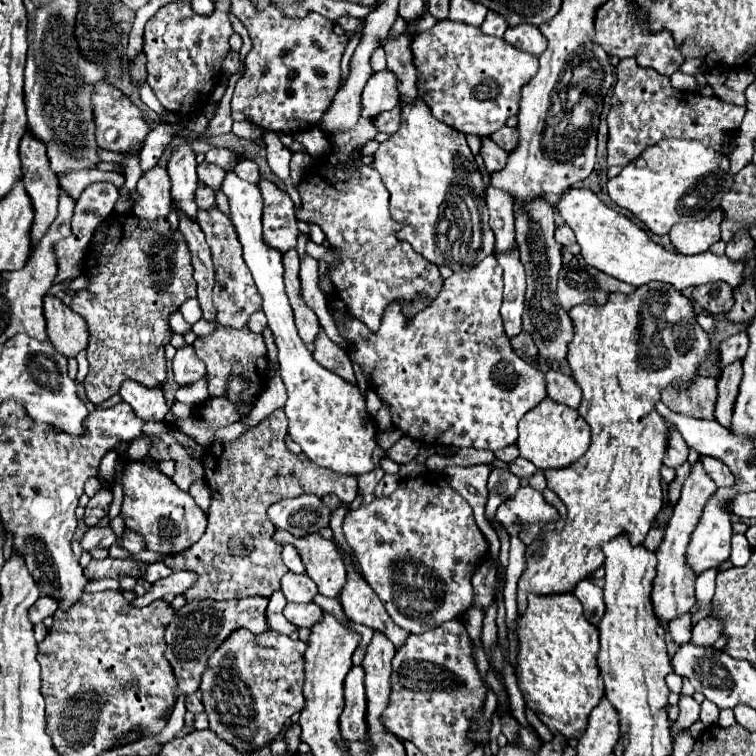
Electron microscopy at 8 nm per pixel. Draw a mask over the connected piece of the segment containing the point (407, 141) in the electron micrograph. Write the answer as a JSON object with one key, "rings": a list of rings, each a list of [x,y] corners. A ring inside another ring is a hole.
{"rings":[[[420,92],[414,102],[400,100],[398,106],[402,110],[402,124],[398,132],[390,134],[390,138],[380,144],[370,164],[390,192],[392,218],[402,224],[396,238],[410,242],[412,248],[432,264],[444,264],[452,270],[468,270],[494,252],[494,234],[488,226],[488,208],[484,202],[486,186],[466,142],[466,134],[460,134],[458,130],[452,130],[452,126],[436,120],[424,102],[424,94]]]}

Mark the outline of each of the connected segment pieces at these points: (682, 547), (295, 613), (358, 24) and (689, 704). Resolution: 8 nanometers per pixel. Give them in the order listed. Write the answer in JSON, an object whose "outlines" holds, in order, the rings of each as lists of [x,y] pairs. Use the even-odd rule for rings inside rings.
{"outlines":[[[[698,462],[692,468],[690,478],[684,482],[682,488],[682,496],[678,500],[678,504],[674,506],[672,518],[666,526],[664,532],[664,540],[660,544],[660,548],[656,550],[656,558],[658,558],[658,576],[654,580],[652,586],[652,604],[654,604],[654,614],[658,616],[660,624],[664,622],[672,622],[674,618],[680,618],[684,614],[690,612],[690,608],[694,606],[694,572],[692,568],[688,568],[686,562],[686,550],[688,550],[688,542],[692,538],[692,532],[696,530],[698,522],[700,522],[700,514],[706,506],[706,500],[716,492],[714,482],[708,478],[708,474],[704,472],[702,464]]],[[[314,602],[310,604],[286,604],[284,608],[284,616],[296,624],[296,626],[306,626],[306,628],[312,628],[316,622],[320,622],[320,618],[324,616],[324,610],[320,606],[316,606]]],[[[346,16],[346,18],[338,18],[336,24],[340,24],[346,32],[362,32],[362,20],[358,18],[352,18],[352,16]]],[[[680,694],[678,708],[680,708],[680,716],[678,716],[678,720],[672,724],[672,728],[670,728],[672,740],[676,738],[676,732],[678,732],[678,730],[686,730],[688,726],[692,726],[692,724],[700,718],[700,704],[698,704],[692,696]]]]}

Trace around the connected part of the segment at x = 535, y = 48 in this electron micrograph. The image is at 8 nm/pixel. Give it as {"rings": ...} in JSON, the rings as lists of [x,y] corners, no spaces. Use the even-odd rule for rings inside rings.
{"rings":[[[520,24],[520,26],[508,28],[504,34],[504,40],[514,48],[532,56],[540,56],[546,50],[546,38],[532,24]]]}

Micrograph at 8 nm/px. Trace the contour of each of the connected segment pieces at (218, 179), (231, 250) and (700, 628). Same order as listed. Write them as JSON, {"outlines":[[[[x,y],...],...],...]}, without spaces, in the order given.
{"outlines":[[[[202,162],[202,164],[198,164],[198,178],[206,184],[206,186],[210,186],[212,190],[220,190],[220,184],[222,184],[222,180],[224,180],[224,170],[222,168],[218,168],[218,166],[214,166],[214,164],[208,164],[208,162]]],[[[212,206],[212,210],[198,210],[198,224],[202,232],[206,234],[206,242],[212,250],[212,262],[216,270],[216,284],[214,284],[214,306],[218,310],[216,322],[222,326],[232,326],[232,328],[244,328],[248,318],[254,312],[260,312],[260,292],[256,290],[256,284],[252,282],[252,274],[248,274],[248,266],[244,266],[244,258],[240,254],[242,246],[236,238],[232,220],[228,214],[224,214],[218,206]]],[[[712,616],[700,620],[694,628],[692,628],[692,644],[696,646],[712,646],[718,636],[720,636],[722,624],[718,624]]]]}

